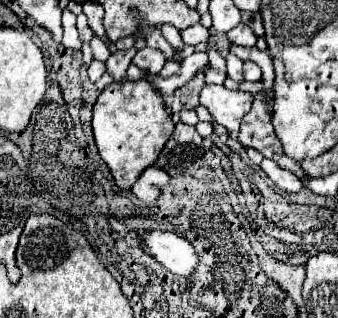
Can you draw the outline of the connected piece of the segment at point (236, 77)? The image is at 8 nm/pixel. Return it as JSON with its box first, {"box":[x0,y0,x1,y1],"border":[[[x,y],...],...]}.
{"box":[226,55,244,85],"border":[[[230,55],[230,57],[226,59],[226,63],[228,63],[228,75],[230,75],[230,79],[240,85],[240,83],[244,81],[244,77],[242,77],[242,61],[236,59],[234,55]]]}

